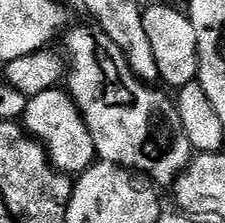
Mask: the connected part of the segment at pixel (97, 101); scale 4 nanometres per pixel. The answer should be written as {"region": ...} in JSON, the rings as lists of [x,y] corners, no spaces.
{"region":[[[96,27],[72,28],[64,37],[67,91],[85,117],[98,157],[104,163],[140,172],[158,186],[176,184],[195,153],[179,127],[181,115],[174,97],[164,96],[157,86],[140,80],[132,72],[123,50],[107,33]]]}

